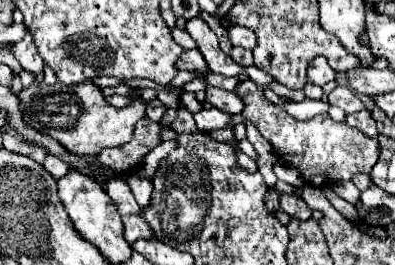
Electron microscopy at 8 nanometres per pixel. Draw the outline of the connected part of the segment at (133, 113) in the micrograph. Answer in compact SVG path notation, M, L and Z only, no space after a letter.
M45 82L31 84L29 88L23 88L19 92L21 100L21 112L25 116L25 122L39 132L45 132L57 142L61 142L67 150L73 150L75 154L83 156L97 156L103 148L121 146L131 140L135 124L145 116L147 102L141 98L137 88L131 88L129 92L129 104L123 108L115 108L107 102L103 96L103 90L95 86L93 82L81 82L65 86L61 82L49 86Z

